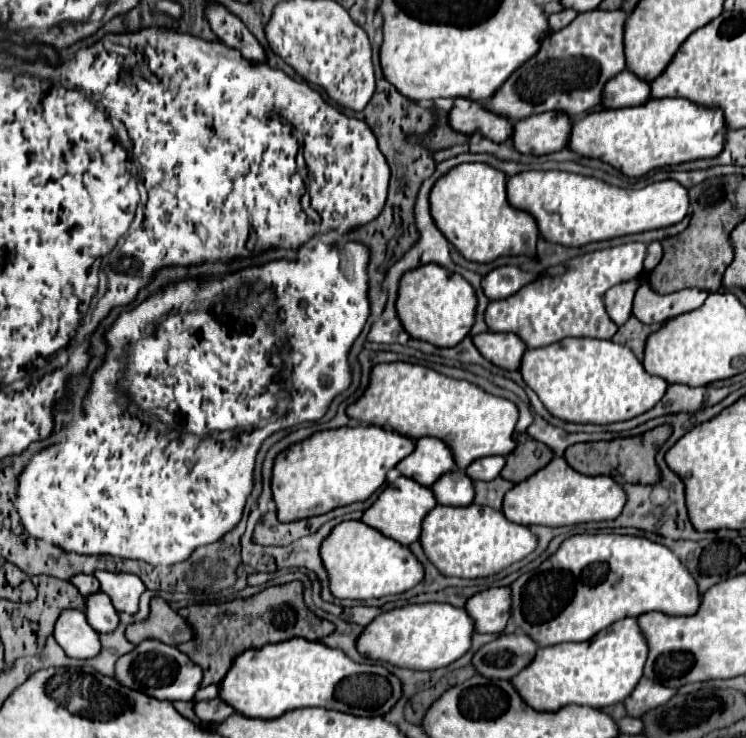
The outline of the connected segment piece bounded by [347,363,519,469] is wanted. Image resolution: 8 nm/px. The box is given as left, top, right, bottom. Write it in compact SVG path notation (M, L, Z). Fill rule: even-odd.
M375 365L369 389L347 409L347 415L359 419L363 425L391 427L411 439L437 437L451 447L459 469L465 469L475 459L487 455L509 455L517 447L513 433L519 421L519 409L513 401L491 395L475 383L441 375L423 365Z

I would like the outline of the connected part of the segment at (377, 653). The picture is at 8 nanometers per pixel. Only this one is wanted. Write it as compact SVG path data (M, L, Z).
M447 603L405 605L373 619L373 623L369 623L359 637L357 649L361 655L375 661L387 661L415 671L433 671L447 667L469 653L473 633L475 623L465 609Z

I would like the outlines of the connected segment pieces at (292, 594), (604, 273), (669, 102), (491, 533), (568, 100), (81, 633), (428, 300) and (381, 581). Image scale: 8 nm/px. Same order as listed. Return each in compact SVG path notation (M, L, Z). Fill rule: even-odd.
M293 581L279 587L269 587L249 599L235 599L229 603L219 605L191 605L179 611L191 627L197 631L193 643L183 643L179 649L189 655L197 665L203 667L203 681L201 687L211 683L219 683L237 655L247 649L259 649L267 643L281 643L293 637L303 637L309 641L321 641L331 635L337 627L331 621L319 619L313 611L307 609L303 601L303 583Z
M625 243L573 257L563 263L565 273L555 277L541 275L533 283L521 287L515 295L491 301L485 311L485 321L491 331L511 331L521 335L527 347L545 347L565 337L611 339L615 335L615 325L605 311L603 295L613 285L639 277L643 273L645 257L645 243Z
M683 97L649 99L639 107L589 113L573 125L569 149L587 157L597 157L629 177L641 177L657 167L717 157L725 149L727 131L721 109L703 107Z
M475 503L467 507L437 505L425 517L419 541L431 563L435 563L443 575L469 579L495 575L537 549L537 535L529 527L509 521L501 511L493 511L493 507Z
M603 9L579 13L565 29L551 31L543 39L539 53L521 65L503 87L485 101L485 107L509 121L521 121L533 113L539 115L553 109L563 111L573 119L587 115L593 107L601 105L605 83L627 69L623 43L623 25L627 17L625 11Z
M63 611L57 619L53 637L61 645L67 657L73 659L91 659L101 653L101 643L97 631L89 627L83 611Z
M421 265L413 271L407 271L401 279L397 315L405 331L421 341L429 341L437 347L455 347L471 331L477 313L477 297L467 279L441 265Z
M343 521L321 545L321 559L329 571L331 593L337 599L379 599L413 589L425 577L425 567L409 547L385 537L363 521Z

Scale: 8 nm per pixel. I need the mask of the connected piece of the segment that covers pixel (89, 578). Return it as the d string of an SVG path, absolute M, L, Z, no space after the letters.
M83 573L81 575L75 575L71 579L71 583L81 591L83 597L89 597L89 595L95 595L95 593L101 591L101 585L97 583L97 579L93 575L83 575Z

